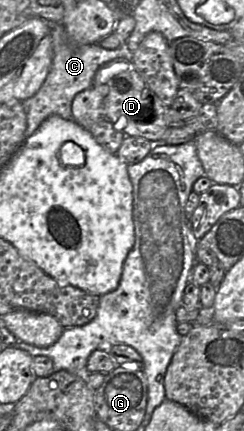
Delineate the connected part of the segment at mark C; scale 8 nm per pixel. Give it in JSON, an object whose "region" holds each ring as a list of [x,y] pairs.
{"region":[[[47,23],[52,37],[52,65],[38,92],[22,102],[27,119],[26,139],[33,135],[41,123],[51,115],[58,115],[65,120],[72,120],[71,106],[75,95],[92,87],[97,71],[114,60],[131,61],[132,56],[132,52],[125,44],[114,50],[104,49],[98,44],[75,45],[68,40],[62,23]]]}

